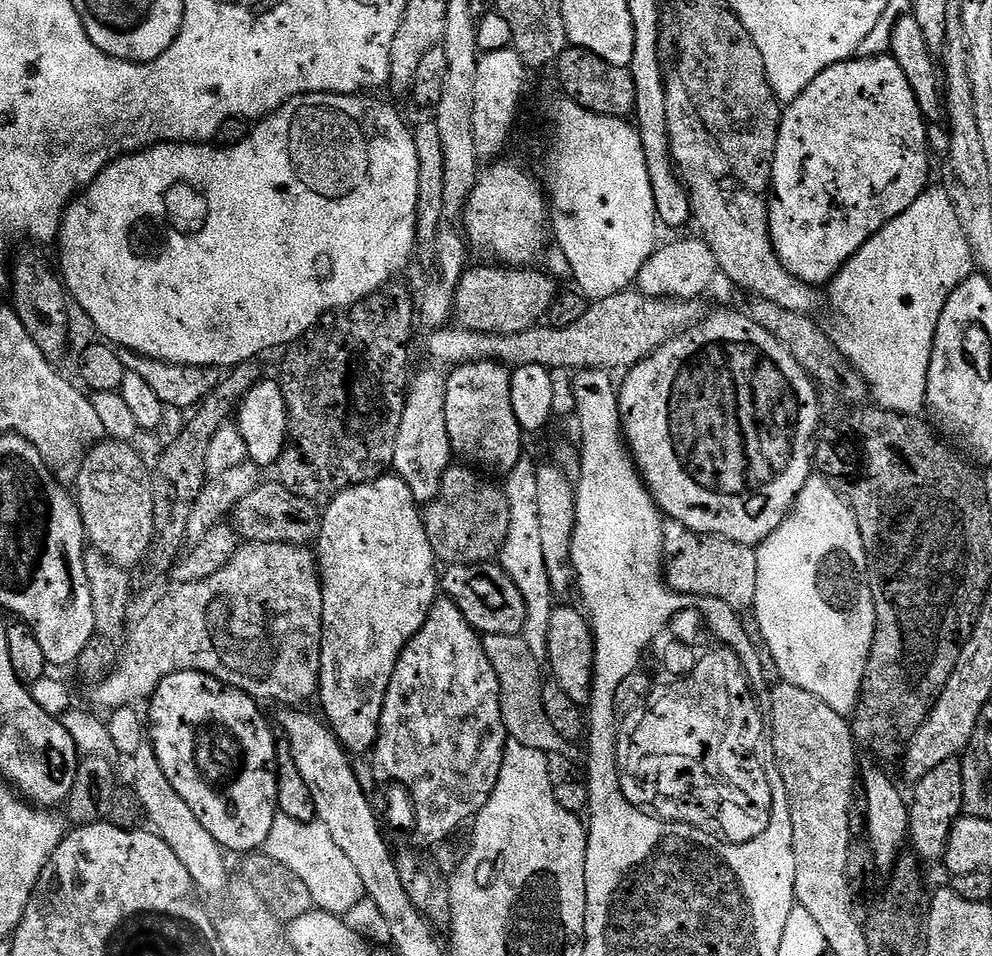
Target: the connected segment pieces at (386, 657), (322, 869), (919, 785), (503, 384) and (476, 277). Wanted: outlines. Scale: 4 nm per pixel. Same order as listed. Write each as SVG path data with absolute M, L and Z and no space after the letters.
M395 474L379 476L368 484L359 484L338 494L333 500L327 501L320 521L318 537L318 571L320 574L320 589L322 590L322 642L320 643L320 687L318 701L324 707L323 719L326 721L344 751L353 757L360 758L371 753L376 746L376 738L380 734L380 719L382 706L386 698L386 690L390 686L390 678L394 674L394 666L402 654L402 650L418 634L418 630L426 622L428 611L438 599L438 561L432 554L430 538L426 538L424 517L421 505L416 503L414 494L410 494L410 486L402 482L402 478Z
M276 815L274 826L270 826L270 838L266 838L262 849L263 855L274 858L274 862L282 862L290 874L298 874L302 878L306 890L310 890L310 898L313 905L321 912L333 912L338 917L343 917L354 906L358 906L360 900L365 899L366 893L362 886L362 878L358 878L358 870L351 864L350 858L338 847L338 842L334 842L334 837L330 835L330 830L319 822L307 824L298 822L294 818Z
M947 760L942 762L942 766L934 766L934 770L930 770L930 774L915 781L914 788L916 788L916 793L910 796L908 809L910 848L916 859L925 865L939 865L946 854L946 846L952 828L964 811L960 760Z
M494 362L464 364L461 368L451 369L446 376L446 434L450 434L450 446L455 459L492 478L507 477L508 472L514 470L514 466L518 466L518 462L525 455L526 436L518 418L514 418L511 389L512 372L504 365Z
M506 266L496 268L469 267L460 280L456 291L454 320L459 327L467 332L482 334L522 334L526 330L537 327L540 320L549 315L556 302L557 281L547 271L511 270Z

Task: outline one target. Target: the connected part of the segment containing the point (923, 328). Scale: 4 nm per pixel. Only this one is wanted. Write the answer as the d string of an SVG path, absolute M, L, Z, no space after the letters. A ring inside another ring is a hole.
M929 186L925 188L917 200L903 212L898 218L894 218L890 223L884 225L882 230L878 230L871 238L860 247L860 251L855 252L844 264L844 269L832 279L830 291L832 291L832 304L836 307L838 315L844 319L844 332L835 333L836 345L840 347L840 352L851 362L862 374L862 378L870 389L870 396L879 407L885 410L916 410L912 408L924 408L928 403L928 375L930 374L930 362L932 361L932 351L934 350L934 338L936 337L936 327L938 320L942 318L942 310L950 298L950 294L959 286L967 276L973 275L974 265L972 263L972 251L970 242L966 242L966 234L962 230L962 222L958 222L958 214L954 214L952 199L948 197L948 188L935 188Z

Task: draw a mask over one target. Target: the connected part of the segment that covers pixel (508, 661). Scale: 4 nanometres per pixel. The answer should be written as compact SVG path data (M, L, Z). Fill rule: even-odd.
M494 634L483 637L486 658L490 658L490 666L494 666L494 674L498 674L500 687L500 705L502 706L502 722L513 741L525 739L524 732L536 732L538 747L553 756L568 756L570 744L566 738L559 736L558 731L548 728L549 719L544 720L546 711L541 707L539 684L545 677L542 665L534 662L534 654L530 654L530 646L526 646L523 635L506 636Z

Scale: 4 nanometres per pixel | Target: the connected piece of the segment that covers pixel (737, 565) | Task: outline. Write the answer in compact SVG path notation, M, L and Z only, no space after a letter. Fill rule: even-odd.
M667 521L664 526L664 556L666 559L665 579L672 591L685 596L714 598L720 602L726 602L728 606L741 614L745 613L746 610L749 611L752 608L754 597L757 593L758 564L755 551L749 545L741 545L738 543L730 542L729 540L722 539L720 537L702 537L699 533L692 532L688 528L682 526L681 523L676 521Z

